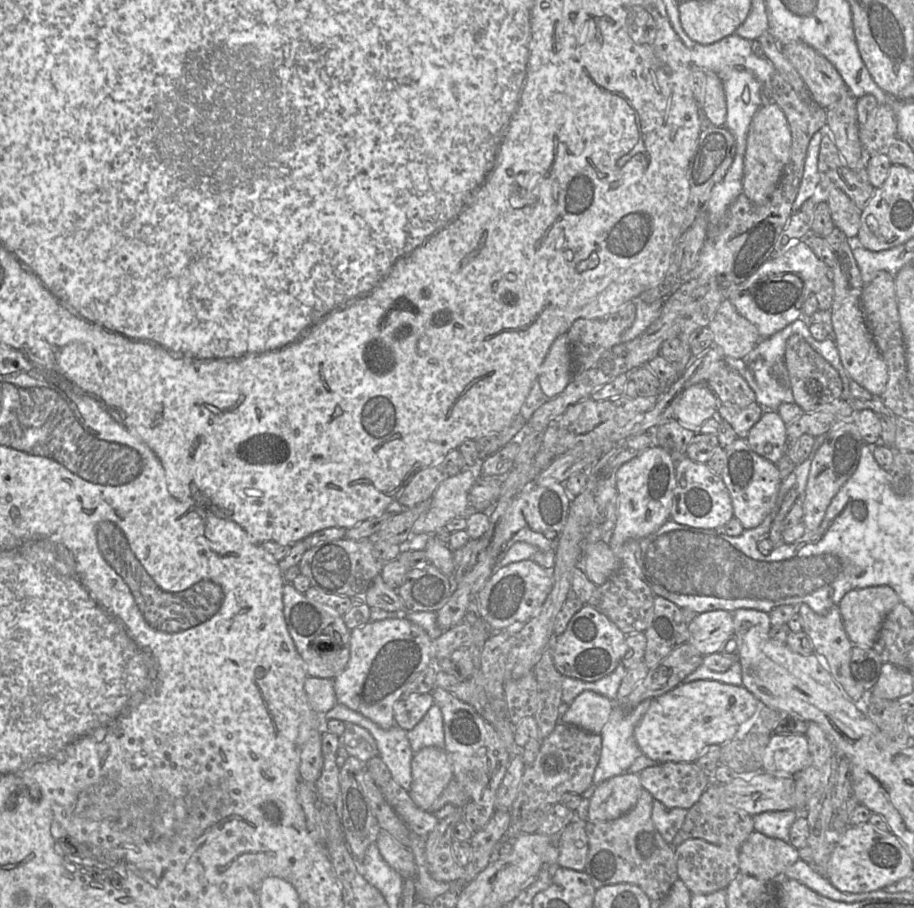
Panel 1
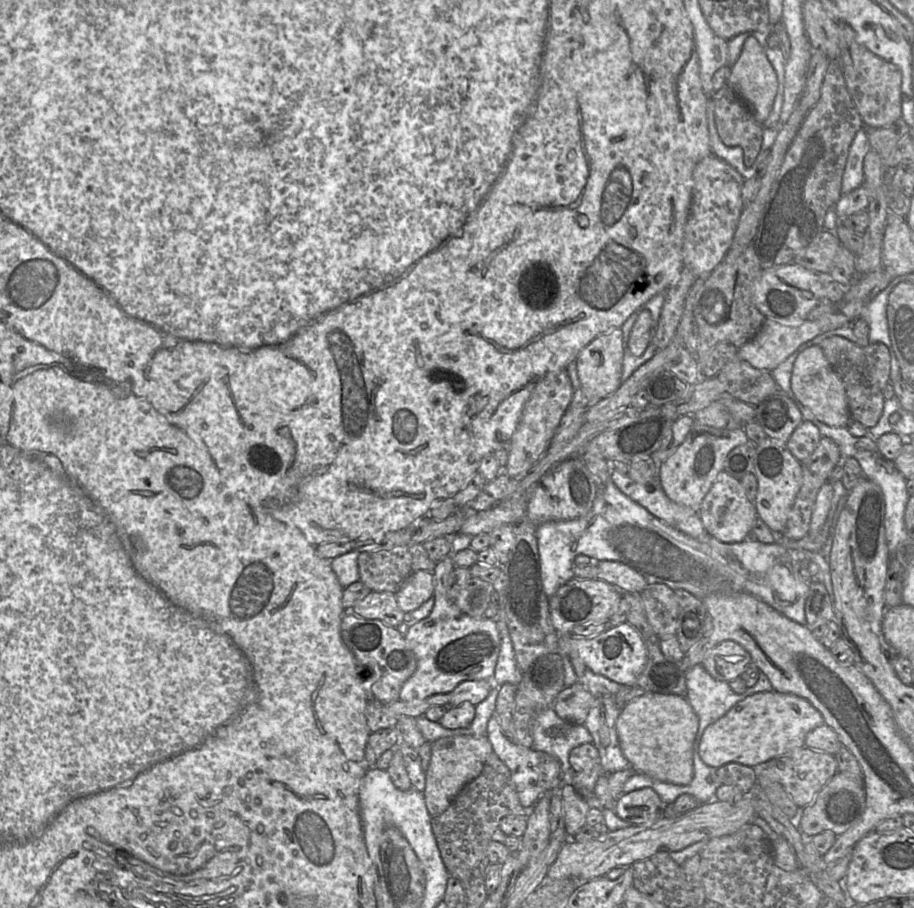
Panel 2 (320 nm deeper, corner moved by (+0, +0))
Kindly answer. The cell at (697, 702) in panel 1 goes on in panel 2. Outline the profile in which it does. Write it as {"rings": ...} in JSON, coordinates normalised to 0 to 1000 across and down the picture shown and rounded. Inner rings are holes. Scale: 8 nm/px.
{"rings":[[[847,760],[825,763],[774,800],[763,818],[763,827],[770,841],[777,845],[796,840],[825,845],[881,822],[883,807],[900,797],[898,785],[877,768]]]}

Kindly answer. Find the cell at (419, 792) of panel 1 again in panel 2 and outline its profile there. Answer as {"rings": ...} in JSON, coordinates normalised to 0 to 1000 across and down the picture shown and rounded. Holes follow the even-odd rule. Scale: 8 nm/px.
{"rings":[[[491,811],[473,817],[463,870],[467,892],[473,900],[486,894],[508,866],[527,851],[531,837],[537,829],[540,829],[539,824],[532,811]]]}

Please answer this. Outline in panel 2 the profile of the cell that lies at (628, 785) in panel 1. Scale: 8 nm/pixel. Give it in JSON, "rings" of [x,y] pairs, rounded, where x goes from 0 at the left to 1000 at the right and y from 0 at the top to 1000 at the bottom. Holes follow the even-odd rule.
{"rings":[[[702,868],[683,873],[673,882],[672,893],[690,909],[713,907],[724,900],[724,884],[713,868]]]}

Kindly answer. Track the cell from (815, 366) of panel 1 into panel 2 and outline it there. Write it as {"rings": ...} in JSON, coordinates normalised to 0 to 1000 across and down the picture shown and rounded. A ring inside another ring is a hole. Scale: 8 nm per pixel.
{"rings":[[[910,370],[900,374],[896,382],[923,424],[932,463],[950,472],[956,470],[966,454],[967,428],[974,422],[975,395],[970,381],[966,378],[939,381],[920,370]]]}

